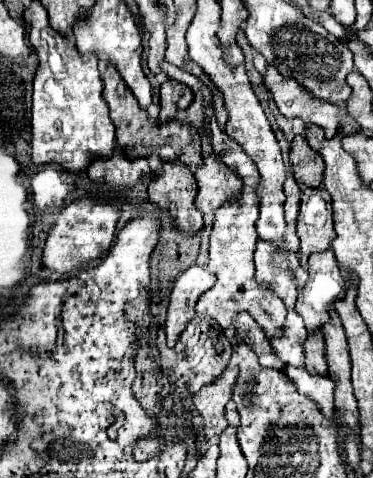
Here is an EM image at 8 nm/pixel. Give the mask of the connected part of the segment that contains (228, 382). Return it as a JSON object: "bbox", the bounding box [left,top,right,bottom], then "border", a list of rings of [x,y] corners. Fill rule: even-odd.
{"bbox":[193,364,237,440],"border":[[[229,364],[225,372],[207,388],[201,388],[197,394],[193,394],[193,404],[199,410],[203,422],[205,422],[205,438],[211,440],[213,436],[219,436],[225,428],[225,404],[231,400],[231,390],[237,380],[237,366]]]}

